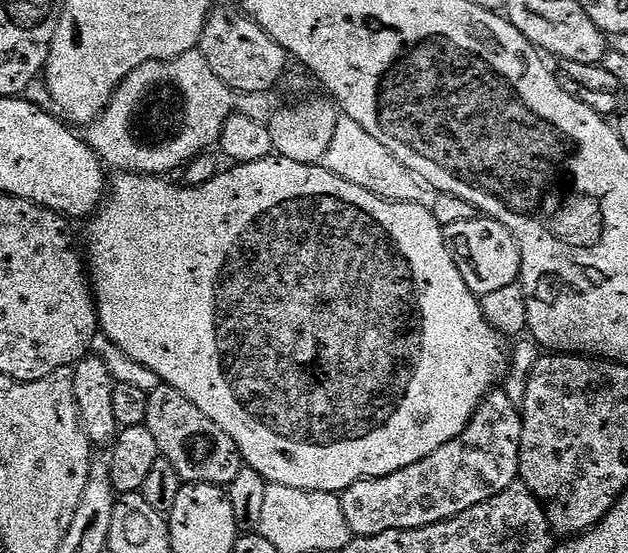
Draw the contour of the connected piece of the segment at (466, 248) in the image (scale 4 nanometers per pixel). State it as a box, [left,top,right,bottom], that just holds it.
[442,218,522,298]

